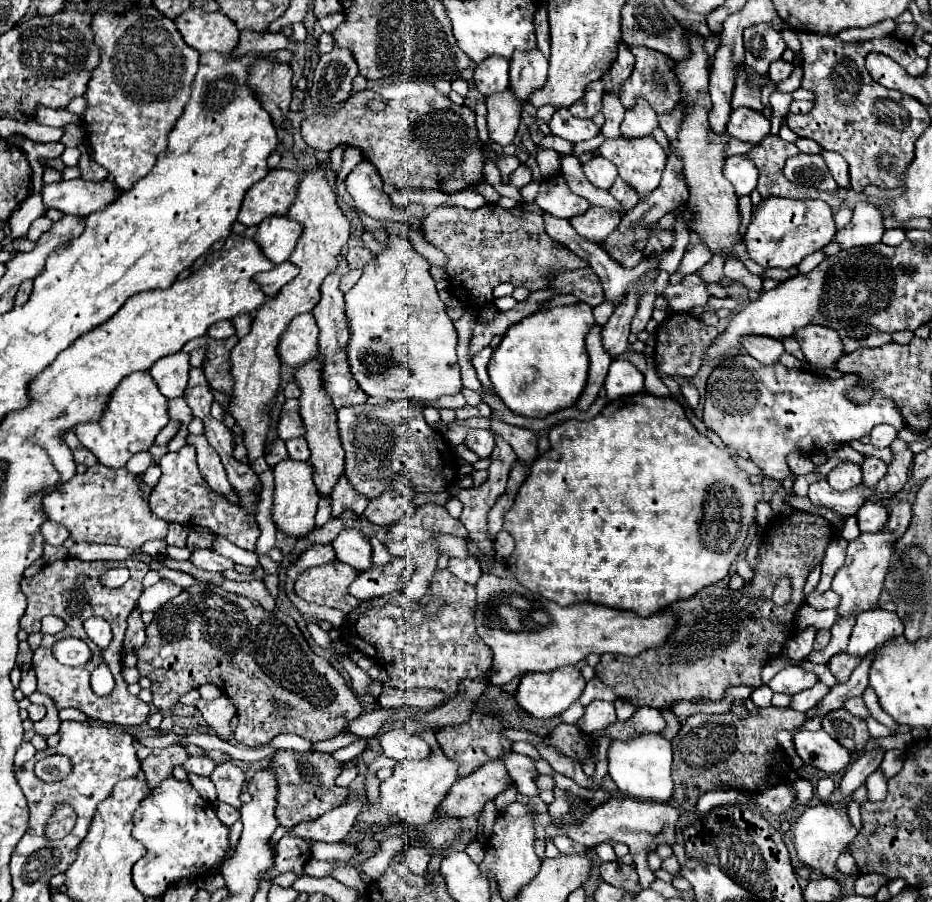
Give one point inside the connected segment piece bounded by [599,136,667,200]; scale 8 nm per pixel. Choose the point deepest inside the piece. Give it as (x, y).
(640, 162)

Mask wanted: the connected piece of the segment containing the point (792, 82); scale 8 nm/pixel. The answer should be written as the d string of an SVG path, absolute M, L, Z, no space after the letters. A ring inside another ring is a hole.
M793 64L793 74L785 82L777 84L777 90L779 92L795 92L801 86L801 80L803 80L803 68L801 68L801 64Z

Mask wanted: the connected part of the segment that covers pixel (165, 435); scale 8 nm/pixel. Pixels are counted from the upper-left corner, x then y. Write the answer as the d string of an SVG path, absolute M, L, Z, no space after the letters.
M169 422L159 434L157 434L157 438L155 438L155 446L165 446L173 436L175 436L175 432L179 430L179 424L177 422Z

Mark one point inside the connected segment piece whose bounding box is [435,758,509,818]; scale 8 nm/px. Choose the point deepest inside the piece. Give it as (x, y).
(467, 797)

